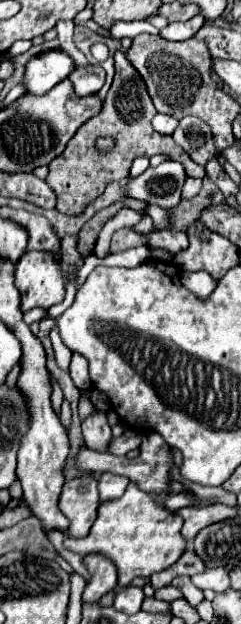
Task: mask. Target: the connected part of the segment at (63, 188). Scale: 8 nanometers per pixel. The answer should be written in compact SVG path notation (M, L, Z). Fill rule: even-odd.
M122 51L114 53L114 61L116 61L116 75L114 75L114 83L106 95L106 101L102 105L102 111L92 117L90 121L86 121L76 135L72 137L72 141L68 143L68 147L64 149L62 155L58 155L56 159L52 159L50 173L46 177L46 183L54 189L58 203L56 209L64 215L80 215L86 205L90 201L94 201L98 195L104 193L106 185L110 181L120 181L126 177L126 171L130 171L130 165L134 161L134 157L138 155L158 155L158 153L168 153L174 161L180 161L184 165L184 171L188 177L196 177L202 179L206 175L204 167L196 165L188 153L184 153L170 135L160 135L152 129L150 121L156 115L156 109L152 105L152 99L146 91L146 85L142 81L142 77L138 75L138 71L128 63L128 59L124 57ZM96 137L112 137L114 139L114 147L112 149L96 149Z

